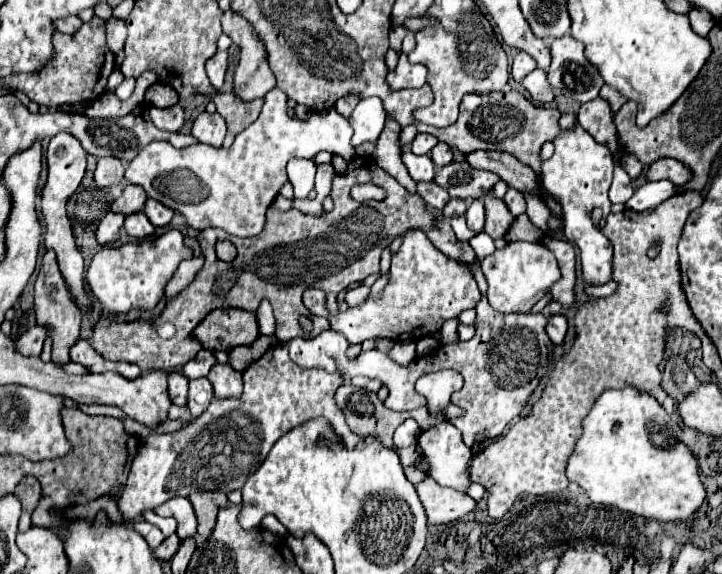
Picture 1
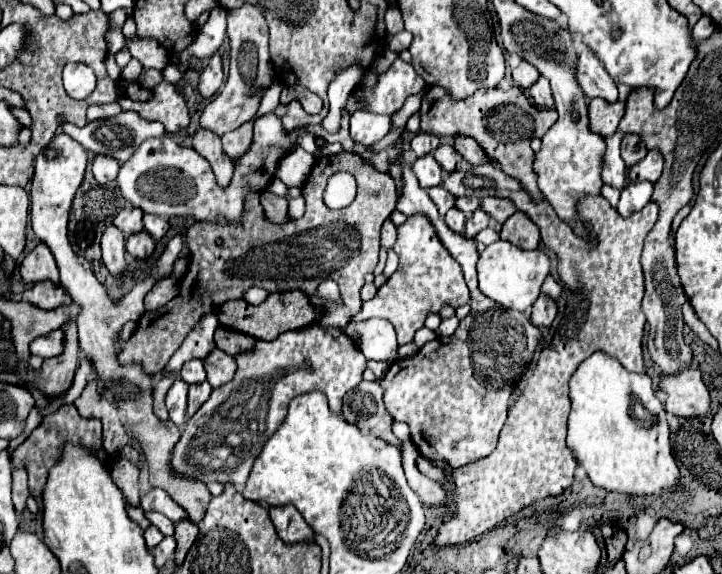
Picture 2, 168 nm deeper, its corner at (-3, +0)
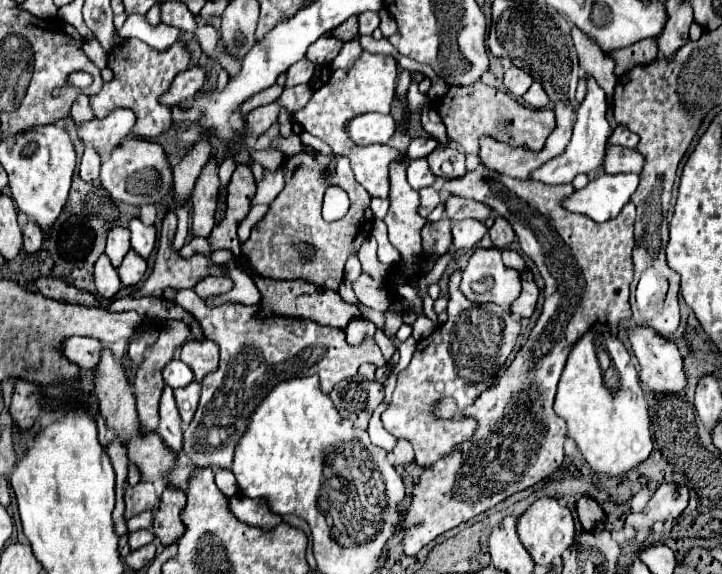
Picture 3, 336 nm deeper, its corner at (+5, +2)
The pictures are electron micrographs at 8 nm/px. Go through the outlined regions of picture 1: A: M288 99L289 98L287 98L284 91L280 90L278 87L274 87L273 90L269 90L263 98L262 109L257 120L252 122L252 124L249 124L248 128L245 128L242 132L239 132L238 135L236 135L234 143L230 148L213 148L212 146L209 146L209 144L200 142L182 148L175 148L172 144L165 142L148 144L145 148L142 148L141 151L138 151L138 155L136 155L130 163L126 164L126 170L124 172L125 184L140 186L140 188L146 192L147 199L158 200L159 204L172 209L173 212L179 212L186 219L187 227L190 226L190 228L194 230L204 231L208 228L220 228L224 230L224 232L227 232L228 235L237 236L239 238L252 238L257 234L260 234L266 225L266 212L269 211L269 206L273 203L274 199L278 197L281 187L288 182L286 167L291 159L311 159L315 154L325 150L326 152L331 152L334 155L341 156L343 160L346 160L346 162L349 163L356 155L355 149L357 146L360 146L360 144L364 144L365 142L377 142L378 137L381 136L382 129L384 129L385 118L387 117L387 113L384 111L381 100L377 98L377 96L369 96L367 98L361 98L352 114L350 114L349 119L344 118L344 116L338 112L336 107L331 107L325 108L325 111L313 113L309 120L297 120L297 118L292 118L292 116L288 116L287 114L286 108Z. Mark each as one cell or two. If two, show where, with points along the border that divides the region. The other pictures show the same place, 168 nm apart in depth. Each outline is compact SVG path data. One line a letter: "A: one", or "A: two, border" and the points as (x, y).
A: two, border (349, 119), (348, 123), (352, 129), (349, 143), (354, 149)

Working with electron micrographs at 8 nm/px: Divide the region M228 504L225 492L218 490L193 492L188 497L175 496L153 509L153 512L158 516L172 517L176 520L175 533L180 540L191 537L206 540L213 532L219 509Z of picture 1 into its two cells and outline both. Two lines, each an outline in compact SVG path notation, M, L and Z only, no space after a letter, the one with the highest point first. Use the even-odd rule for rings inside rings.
M218 490L193 492L188 495L187 500L191 502L196 514L198 538L200 540L209 539L214 524L216 524L219 509L229 504L226 493Z
M175 496L160 507L153 509L155 514L162 517L172 517L177 522L176 534L180 540L198 538L197 518L191 502L187 497Z

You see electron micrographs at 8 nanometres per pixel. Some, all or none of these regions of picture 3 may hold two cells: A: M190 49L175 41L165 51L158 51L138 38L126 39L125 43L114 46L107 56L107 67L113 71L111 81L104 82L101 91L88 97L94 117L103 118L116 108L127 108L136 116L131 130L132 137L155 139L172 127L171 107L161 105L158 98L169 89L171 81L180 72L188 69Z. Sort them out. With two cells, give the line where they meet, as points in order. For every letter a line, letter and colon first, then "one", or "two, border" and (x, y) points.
A: one

